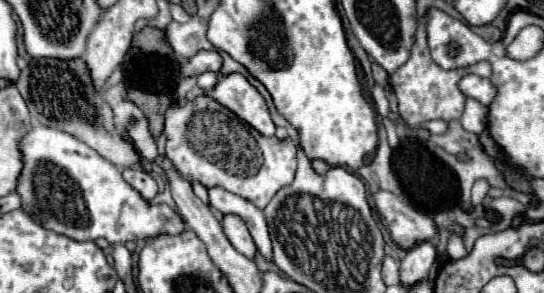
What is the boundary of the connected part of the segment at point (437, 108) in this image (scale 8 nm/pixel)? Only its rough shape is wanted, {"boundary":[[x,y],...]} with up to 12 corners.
{"boundary":[[416,33],[412,55],[390,77],[408,125],[458,119],[466,73],[490,77],[486,61],[444,71]]}

